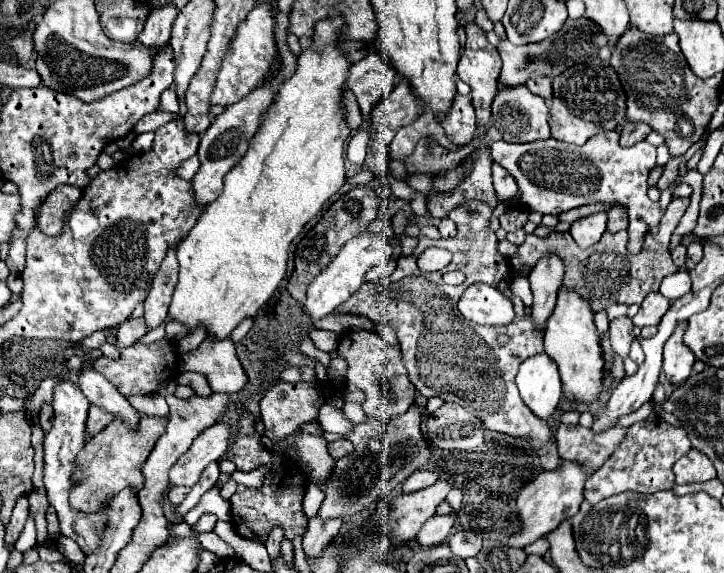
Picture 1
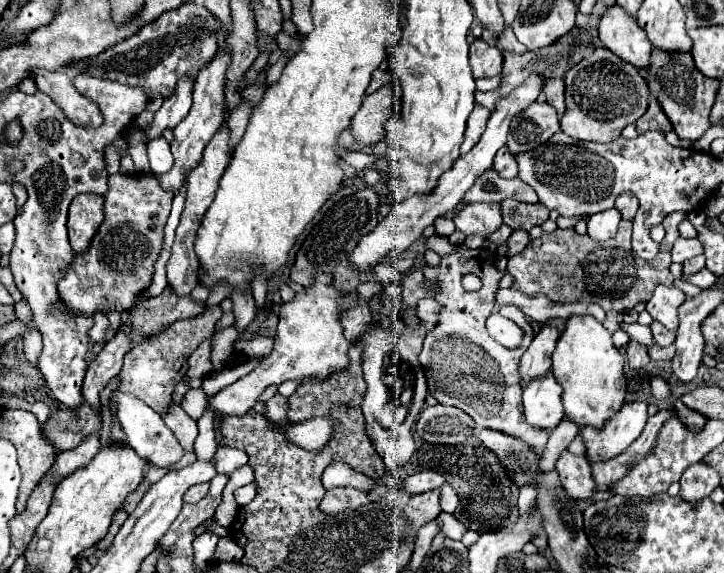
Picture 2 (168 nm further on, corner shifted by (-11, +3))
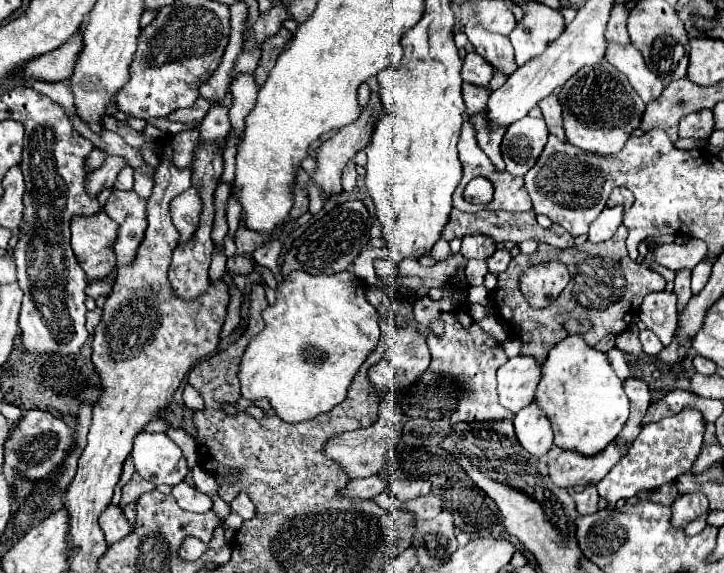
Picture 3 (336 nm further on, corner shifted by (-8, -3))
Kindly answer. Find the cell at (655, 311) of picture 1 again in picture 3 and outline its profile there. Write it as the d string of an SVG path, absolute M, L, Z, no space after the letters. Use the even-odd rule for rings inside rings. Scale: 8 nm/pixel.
M668 291L650 293L644 297L644 303L638 311L640 321L654 331L664 345L670 345L674 337L674 329L678 323L678 309L676 309L676 295Z

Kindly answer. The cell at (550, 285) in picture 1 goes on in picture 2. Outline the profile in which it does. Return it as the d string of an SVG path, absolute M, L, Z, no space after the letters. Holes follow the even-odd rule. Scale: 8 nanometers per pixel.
M543 327L535 335L529 349L521 355L521 361L519 361L521 387L525 387L529 381L535 381L547 375L547 371L551 369L551 353L555 349L557 337L559 333L555 327Z

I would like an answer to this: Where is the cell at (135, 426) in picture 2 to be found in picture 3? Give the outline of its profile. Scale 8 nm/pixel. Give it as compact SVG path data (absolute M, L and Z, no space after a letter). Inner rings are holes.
M140 431L134 439L132 461L136 471L150 483L174 487L188 475L182 449L166 433Z

